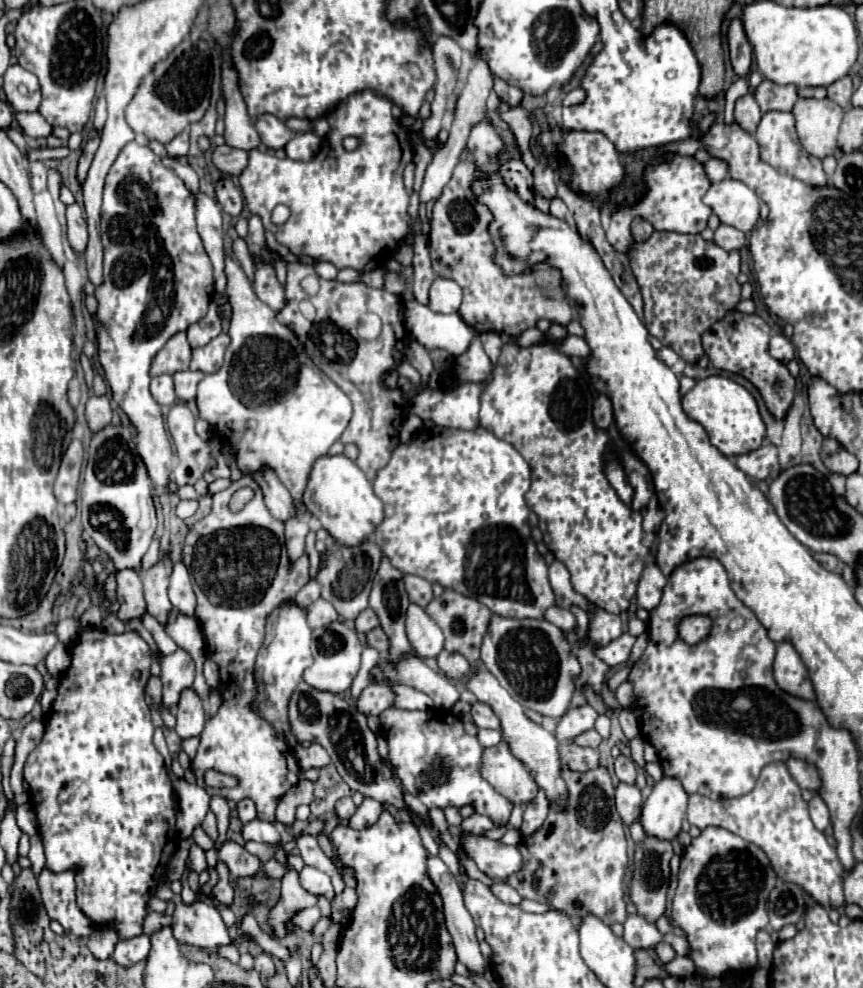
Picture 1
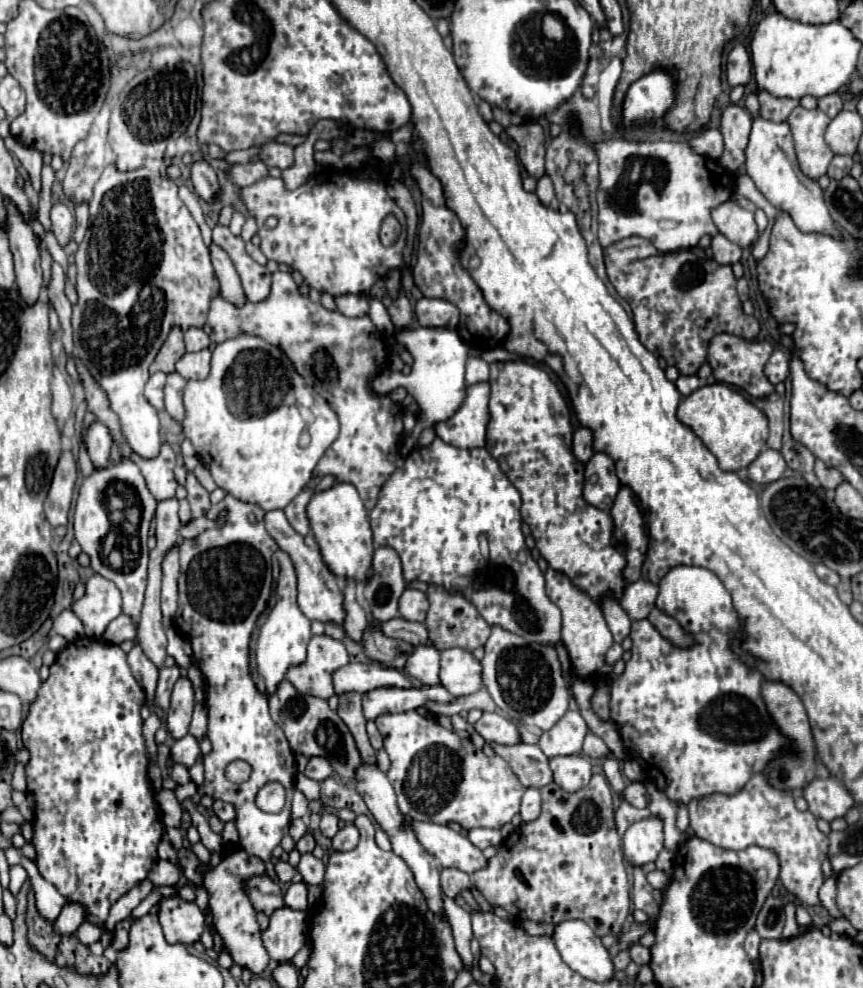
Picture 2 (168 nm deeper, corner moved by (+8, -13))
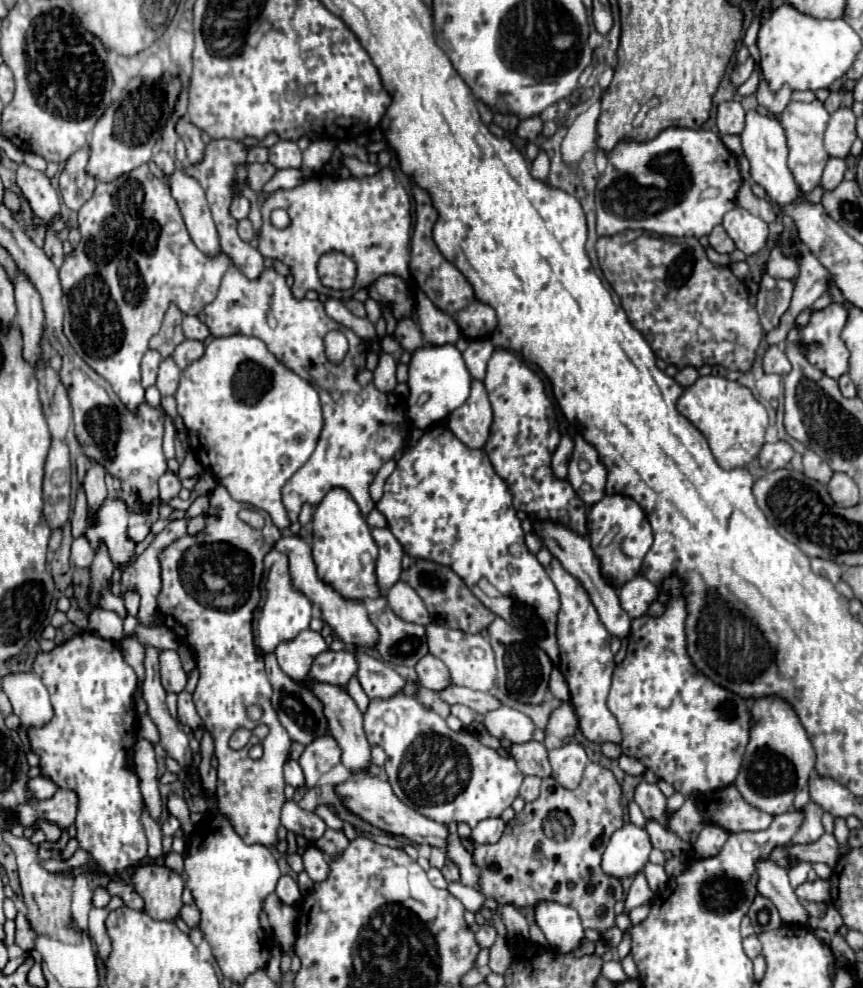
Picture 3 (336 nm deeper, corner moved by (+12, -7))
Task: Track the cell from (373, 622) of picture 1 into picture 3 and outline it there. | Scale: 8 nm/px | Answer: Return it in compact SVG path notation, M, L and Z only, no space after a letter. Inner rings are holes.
M430 623L426 627L426 633L428 633L430 653L434 657L442 659L448 665L454 685L468 687L468 689L474 689L474 691L490 691L494 687L494 681L496 681L494 651L492 651L490 641L484 635L480 635L480 633L472 635L472 633L448 629L448 627L442 627L442 625L436 625L436 623Z

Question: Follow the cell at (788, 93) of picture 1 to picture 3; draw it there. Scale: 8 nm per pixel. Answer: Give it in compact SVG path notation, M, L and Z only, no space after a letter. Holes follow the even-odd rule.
M760 79L760 85L758 85L758 91L756 91L756 97L758 97L758 105L766 107L768 111L772 111L774 115L780 115L786 105L790 103L790 95L792 95L792 89L788 85L784 85L782 89L778 91L770 91L768 89L768 83L764 79Z

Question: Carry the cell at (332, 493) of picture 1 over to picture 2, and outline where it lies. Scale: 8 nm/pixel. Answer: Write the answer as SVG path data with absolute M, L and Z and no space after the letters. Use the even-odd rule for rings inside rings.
M336 483L326 491L318 491L312 495L306 515L312 527L312 533L320 545L320 553L328 563L330 571L340 577L348 575L350 579L364 581L372 573L372 531L368 521L368 511L352 483Z

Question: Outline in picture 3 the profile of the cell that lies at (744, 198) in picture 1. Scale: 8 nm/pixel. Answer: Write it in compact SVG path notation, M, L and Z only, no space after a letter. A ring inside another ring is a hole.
M734 207L724 215L724 229L744 255L758 253L768 241L768 223L754 217L742 207Z

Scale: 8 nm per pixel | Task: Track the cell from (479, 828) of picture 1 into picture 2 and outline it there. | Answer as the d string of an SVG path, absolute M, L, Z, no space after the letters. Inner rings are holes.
M470 829L468 831L468 839L478 849L486 849L488 845L500 845L502 843L500 831L496 831L496 829Z

